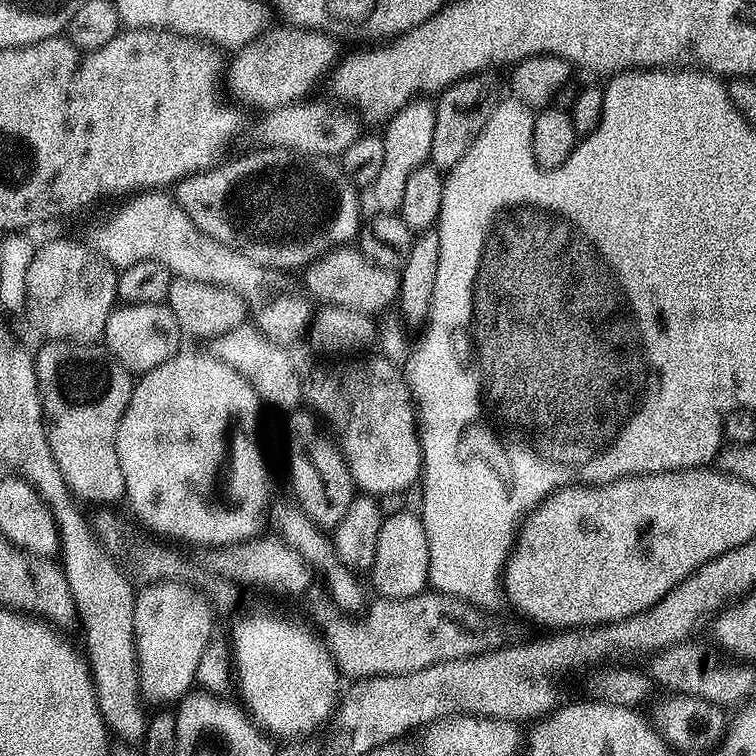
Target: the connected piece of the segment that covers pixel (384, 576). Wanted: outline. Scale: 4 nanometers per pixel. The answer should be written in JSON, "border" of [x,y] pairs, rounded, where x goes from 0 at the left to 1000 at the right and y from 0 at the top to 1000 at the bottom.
{"border":[[[536,675],[509,683],[500,701],[500,728],[495,728],[495,749],[489,753],[492,778],[509,794],[548,791],[567,776],[569,728],[563,701],[549,676]]]}

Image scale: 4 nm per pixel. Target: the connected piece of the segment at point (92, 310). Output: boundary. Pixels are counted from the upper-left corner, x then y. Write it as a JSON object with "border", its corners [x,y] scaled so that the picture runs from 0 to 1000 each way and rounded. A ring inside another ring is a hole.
{"border":[[[63,317],[49,327],[34,362],[34,405],[30,417],[48,439],[63,450],[126,456],[140,437],[140,421],[155,406],[155,356],[142,349],[115,321]]]}

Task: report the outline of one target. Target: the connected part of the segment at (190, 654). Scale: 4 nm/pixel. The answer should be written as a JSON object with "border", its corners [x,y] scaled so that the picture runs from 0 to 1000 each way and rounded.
{"border":[[[210,767],[206,772],[192,772],[181,782],[177,802],[180,869],[185,876],[185,915],[197,933],[228,934],[247,915],[255,914],[267,860],[272,860],[275,851],[283,845],[280,810],[283,804],[276,790],[265,788],[259,775],[241,767]]]}

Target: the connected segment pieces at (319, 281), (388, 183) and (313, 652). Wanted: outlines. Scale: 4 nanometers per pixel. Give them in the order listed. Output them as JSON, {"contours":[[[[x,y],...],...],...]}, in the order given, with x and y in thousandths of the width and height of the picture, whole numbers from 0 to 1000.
{"contours":[[[[471,325],[438,328],[437,332],[406,351],[401,356],[399,364],[402,364],[402,370],[399,369],[401,380],[414,398],[422,399],[425,403],[455,406],[458,410],[476,411],[485,415],[508,413],[517,402],[520,406],[525,401],[529,389],[528,364],[520,356],[507,354],[495,347],[489,347],[489,341],[484,341],[484,336]]],[[[566,130],[544,132],[532,146],[526,146],[519,157],[507,165],[505,179],[511,193],[511,209],[500,235],[493,241],[489,258],[497,263],[497,270],[504,282],[528,282],[532,272],[532,261],[537,239],[542,230],[566,212],[569,204],[569,187],[574,184],[574,151],[577,144],[573,134]]],[[[328,810],[308,828],[304,856],[310,874],[310,899],[315,910],[317,905],[316,925],[328,946],[348,967],[361,975],[407,976],[422,970],[438,954],[451,914],[452,894],[417,829],[406,831],[399,821],[369,815],[365,810]]]]}

